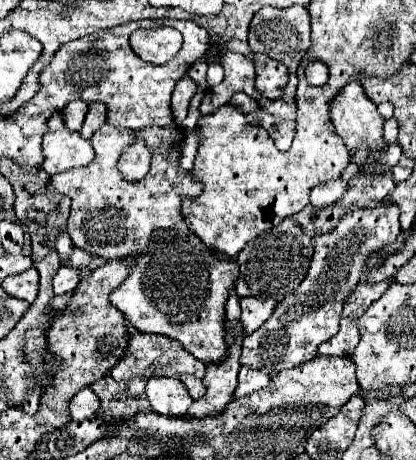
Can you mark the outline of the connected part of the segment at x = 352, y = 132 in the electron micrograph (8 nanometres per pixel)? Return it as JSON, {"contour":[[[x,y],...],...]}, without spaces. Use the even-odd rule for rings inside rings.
{"contour":[[[352,80],[346,88],[340,90],[340,94],[332,100],[330,104],[330,116],[332,116],[332,122],[336,126],[336,132],[338,136],[344,140],[350,156],[354,156],[358,144],[366,142],[368,144],[368,158],[366,158],[366,164],[378,164],[378,166],[364,166],[362,172],[366,174],[390,174],[390,168],[388,166],[382,166],[380,164],[380,156],[386,152],[388,144],[384,142],[382,138],[382,124],[384,124],[384,118],[378,114],[376,110],[376,104],[364,94],[362,86],[358,80]]]}

